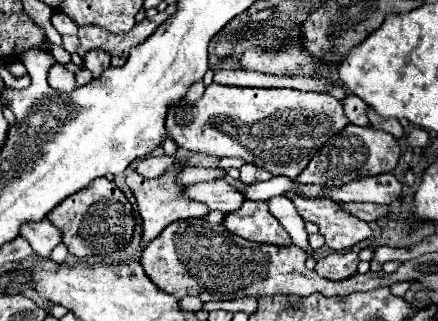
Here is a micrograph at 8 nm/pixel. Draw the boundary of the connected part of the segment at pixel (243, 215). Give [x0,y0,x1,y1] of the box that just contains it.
[224,200,292,246]

